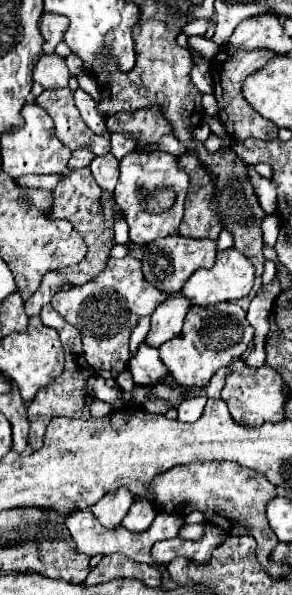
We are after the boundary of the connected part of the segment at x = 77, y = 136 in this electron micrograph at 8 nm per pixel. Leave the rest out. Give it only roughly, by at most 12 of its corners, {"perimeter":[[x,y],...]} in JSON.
{"perimeter":[[68,87],[44,91],[34,103],[48,111],[56,137],[72,151],[108,153],[108,137],[86,127]]}

